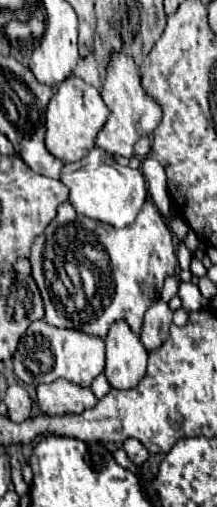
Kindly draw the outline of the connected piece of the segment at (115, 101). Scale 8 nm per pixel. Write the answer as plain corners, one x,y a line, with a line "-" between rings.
112,54
110,56
110,66
108,66
106,80
102,86
102,100
112,114
108,116
108,122
104,124
104,128
98,132
96,146
102,148
112,158
114,156
132,158
136,140
142,136
150,136
162,120
162,110
156,104
156,100
152,100
152,96
148,96
144,92
144,88
140,84
138,68
136,68
132,58
128,58
124,54

